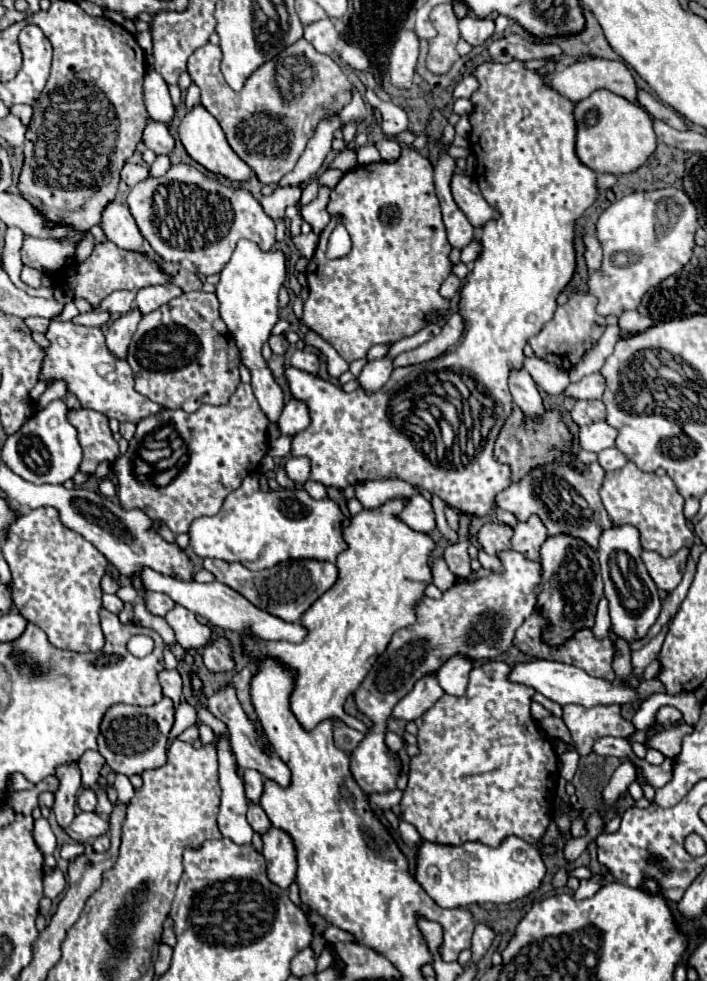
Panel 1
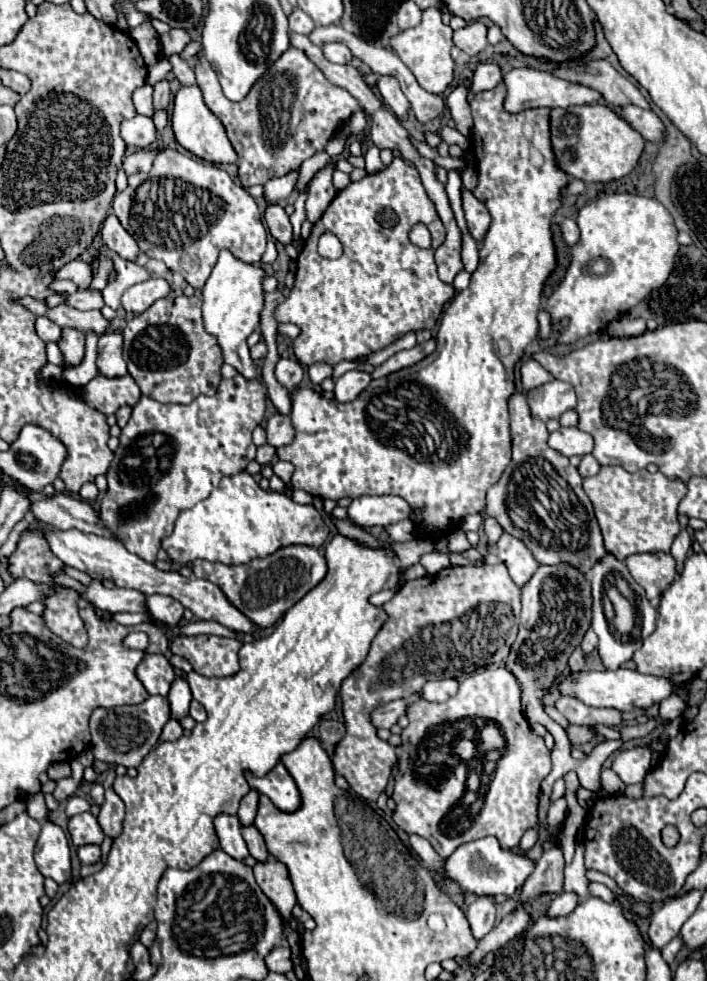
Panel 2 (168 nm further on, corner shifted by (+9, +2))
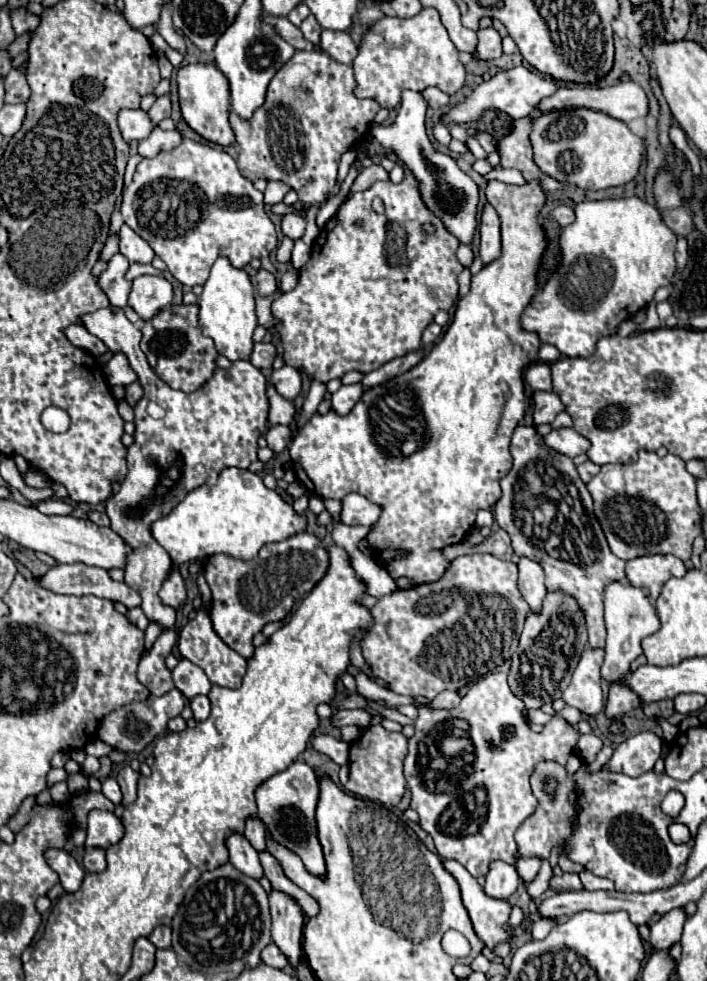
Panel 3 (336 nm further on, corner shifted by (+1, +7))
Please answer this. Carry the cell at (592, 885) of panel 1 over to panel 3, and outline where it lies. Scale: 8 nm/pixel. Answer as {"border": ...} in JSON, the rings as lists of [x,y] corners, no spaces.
{"border":[[[541,919],[541,921],[535,921],[535,923],[533,923],[533,931],[531,931],[531,937],[533,937],[533,939],[545,939],[553,927],[555,927],[555,925],[553,925],[553,921],[549,921],[549,919]]]}

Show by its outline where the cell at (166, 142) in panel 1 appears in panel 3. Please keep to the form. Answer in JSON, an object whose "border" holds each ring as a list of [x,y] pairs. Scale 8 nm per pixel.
{"border":[[[121,109],[117,113],[117,125],[127,143],[145,139],[153,129],[153,123],[147,119],[147,113],[141,109]]]}

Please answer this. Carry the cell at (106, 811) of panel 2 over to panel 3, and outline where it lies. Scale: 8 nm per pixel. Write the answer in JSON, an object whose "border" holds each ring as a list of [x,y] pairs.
{"border":[[[125,765],[117,773],[117,783],[123,791],[123,805],[129,805],[137,799],[137,779],[139,779],[139,773],[135,773],[129,765]]]}

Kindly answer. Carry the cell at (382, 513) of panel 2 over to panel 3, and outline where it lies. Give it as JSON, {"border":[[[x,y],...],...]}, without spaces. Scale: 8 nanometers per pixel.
{"border":[[[349,493],[341,499],[341,523],[371,527],[379,519],[379,507],[359,493]]]}

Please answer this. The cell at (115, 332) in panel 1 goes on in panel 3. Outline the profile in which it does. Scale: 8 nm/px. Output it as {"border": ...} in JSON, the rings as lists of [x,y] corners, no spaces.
{"border":[[[113,355],[113,359],[105,367],[105,377],[111,387],[115,387],[115,385],[127,387],[133,381],[137,381],[137,375],[135,375],[135,371],[131,371],[125,355]]]}

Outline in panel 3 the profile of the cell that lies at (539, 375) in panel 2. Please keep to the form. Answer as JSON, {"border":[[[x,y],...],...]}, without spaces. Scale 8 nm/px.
{"border":[[[537,361],[525,371],[525,379],[533,391],[551,391],[551,369],[547,363]]]}

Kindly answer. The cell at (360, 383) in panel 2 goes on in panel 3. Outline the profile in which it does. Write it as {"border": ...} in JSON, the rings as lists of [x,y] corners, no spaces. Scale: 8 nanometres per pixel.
{"border":[[[357,383],[357,385],[343,385],[337,393],[331,395],[331,409],[337,415],[347,415],[353,409],[353,405],[359,401],[361,395],[363,395],[361,383]]]}

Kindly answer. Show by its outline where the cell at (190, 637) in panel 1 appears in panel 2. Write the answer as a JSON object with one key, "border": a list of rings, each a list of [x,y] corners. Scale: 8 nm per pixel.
{"border":[[[153,594],[147,596],[147,608],[151,612],[151,616],[159,622],[165,622],[169,626],[175,626],[181,622],[183,618],[183,606],[181,602],[177,602],[171,596],[163,596],[163,594]]]}

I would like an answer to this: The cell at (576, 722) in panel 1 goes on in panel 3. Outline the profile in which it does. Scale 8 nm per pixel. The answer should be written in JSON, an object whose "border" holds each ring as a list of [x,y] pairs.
{"border":[[[611,683],[609,688],[609,699],[605,705],[607,717],[621,717],[629,711],[639,707],[639,697],[626,686]]]}

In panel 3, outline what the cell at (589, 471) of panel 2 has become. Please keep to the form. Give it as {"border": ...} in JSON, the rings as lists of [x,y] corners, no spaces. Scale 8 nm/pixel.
{"border":[[[585,461],[585,463],[581,463],[581,465],[577,467],[579,477],[581,477],[585,483],[589,483],[589,481],[599,473],[599,469],[601,469],[601,467],[597,467],[597,465],[591,463],[591,461]]]}

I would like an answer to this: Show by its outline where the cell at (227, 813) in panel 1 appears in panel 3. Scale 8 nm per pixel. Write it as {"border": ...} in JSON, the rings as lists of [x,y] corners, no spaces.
{"border":[[[231,835],[227,839],[227,849],[229,849],[229,855],[231,855],[231,865],[241,871],[243,875],[247,877],[253,877],[253,879],[261,879],[263,877],[263,869],[261,869],[261,863],[259,863],[259,853],[247,843],[247,839],[243,835]]]}

